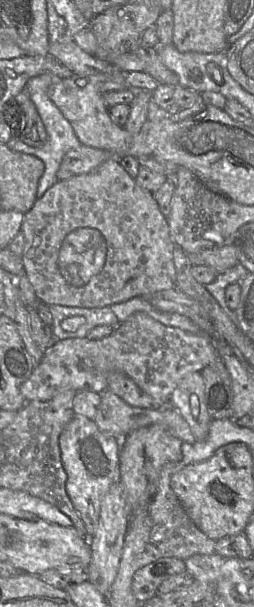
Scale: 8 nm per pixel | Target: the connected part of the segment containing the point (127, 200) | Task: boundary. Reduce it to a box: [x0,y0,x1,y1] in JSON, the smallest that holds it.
[21,158,176,308]

